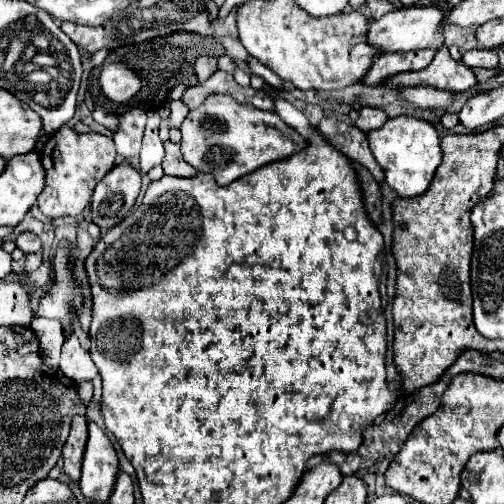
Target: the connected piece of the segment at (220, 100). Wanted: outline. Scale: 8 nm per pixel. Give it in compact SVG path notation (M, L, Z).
M211 94L199 108L189 110L181 134L183 158L197 172L213 174L219 186L227 186L269 162L289 158L305 146L305 140L275 112L263 112L251 104L239 104L229 94Z

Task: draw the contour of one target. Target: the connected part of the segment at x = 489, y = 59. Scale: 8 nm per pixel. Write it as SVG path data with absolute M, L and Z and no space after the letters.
M471 48L463 54L463 64L467 64L469 68L487 68L493 70L499 66L499 58L495 50L481 50L481 48Z

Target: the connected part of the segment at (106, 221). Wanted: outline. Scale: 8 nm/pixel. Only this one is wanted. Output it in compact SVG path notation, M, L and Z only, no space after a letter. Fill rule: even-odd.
M127 162L117 164L97 186L91 200L93 224L101 230L117 226L133 208L141 190L141 174Z

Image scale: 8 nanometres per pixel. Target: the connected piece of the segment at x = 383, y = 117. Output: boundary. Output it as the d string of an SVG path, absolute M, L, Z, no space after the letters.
M365 106L365 108L361 108L361 110L351 110L349 116L351 116L351 122L353 122L359 130L363 130L363 132L371 132L371 130L375 130L375 128L381 128L381 124L389 120L389 116L387 116L383 110L371 108L371 106Z

